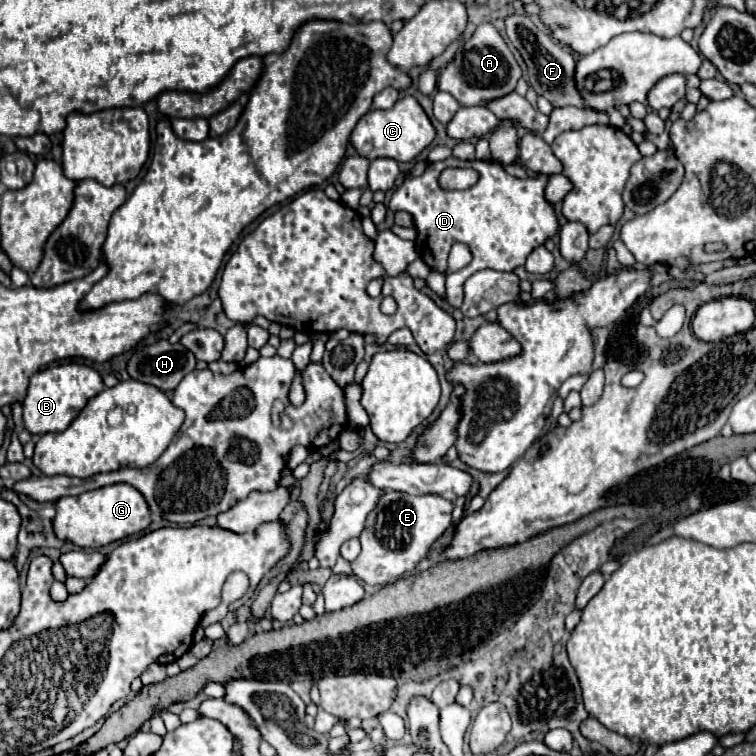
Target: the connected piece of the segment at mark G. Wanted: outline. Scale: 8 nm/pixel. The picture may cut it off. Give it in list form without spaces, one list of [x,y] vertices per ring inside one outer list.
[[[116,483],[108,487],[100,487],[88,493],[82,493],[78,497],[62,497],[54,503],[56,517],[54,517],[54,533],[62,541],[72,541],[78,547],[86,549],[100,549],[108,543],[122,541],[130,535],[136,535],[152,523],[148,503],[144,501],[144,495],[128,485],[128,483]]]

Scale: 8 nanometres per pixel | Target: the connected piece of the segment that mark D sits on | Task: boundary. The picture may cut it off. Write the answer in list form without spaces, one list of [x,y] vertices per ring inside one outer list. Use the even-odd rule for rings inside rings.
[[[448,157],[444,161],[432,163],[424,175],[404,181],[390,199],[392,211],[408,211],[414,217],[422,259],[430,269],[446,271],[446,261],[450,247],[460,241],[466,243],[474,255],[472,263],[446,277],[446,301],[452,307],[462,305],[462,285],[464,281],[480,271],[514,271],[524,265],[526,257],[546,239],[552,239],[558,231],[558,217],[554,203],[544,199],[544,189],[548,185],[548,175],[536,175],[518,179],[508,175],[498,163],[492,161],[460,161]],[[444,167],[472,167],[478,171],[478,183],[466,191],[444,191],[438,185],[438,175]]]

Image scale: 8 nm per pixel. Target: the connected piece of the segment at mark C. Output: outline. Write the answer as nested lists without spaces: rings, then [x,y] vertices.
[[[412,95],[400,99],[392,109],[386,109],[386,111],[372,109],[358,121],[358,125],[352,131],[352,143],[358,151],[358,155],[362,155],[370,161],[378,159],[378,157],[390,157],[400,163],[408,163],[418,153],[422,153],[434,141],[434,137],[436,137],[436,129],[434,129],[432,121],[428,119],[426,111]]]

